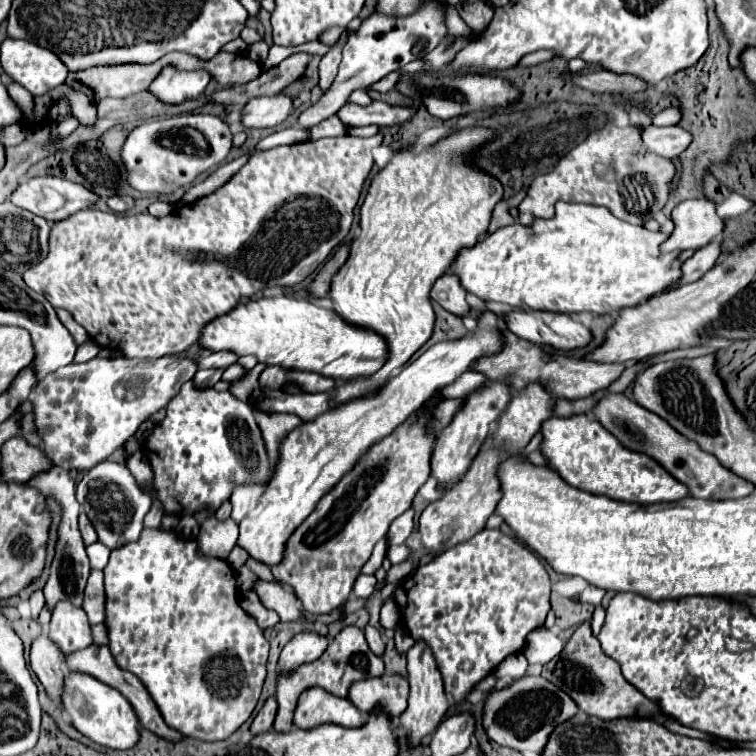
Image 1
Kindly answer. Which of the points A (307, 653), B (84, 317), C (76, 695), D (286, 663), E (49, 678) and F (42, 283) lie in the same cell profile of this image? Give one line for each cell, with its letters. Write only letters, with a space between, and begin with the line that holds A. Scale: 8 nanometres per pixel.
A D
B F
C
E

